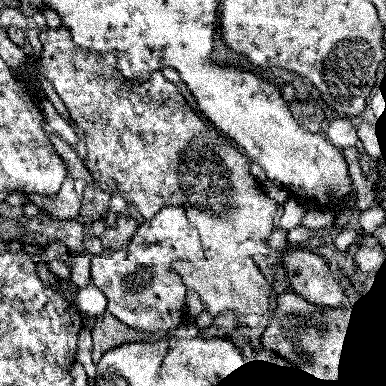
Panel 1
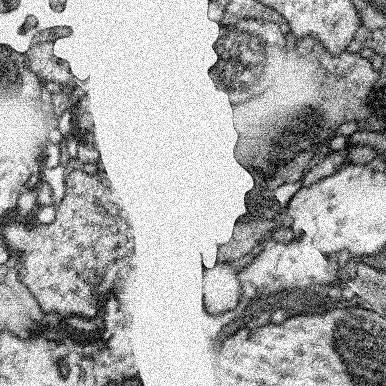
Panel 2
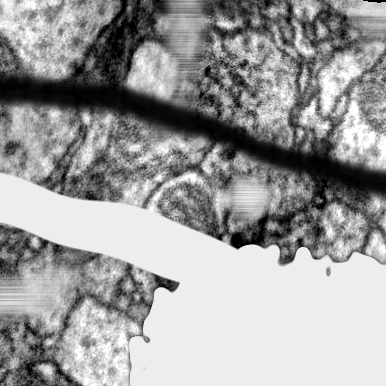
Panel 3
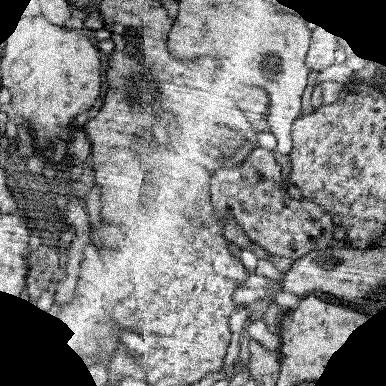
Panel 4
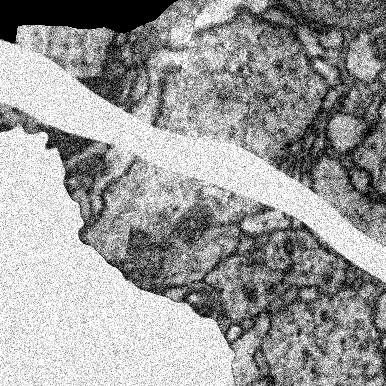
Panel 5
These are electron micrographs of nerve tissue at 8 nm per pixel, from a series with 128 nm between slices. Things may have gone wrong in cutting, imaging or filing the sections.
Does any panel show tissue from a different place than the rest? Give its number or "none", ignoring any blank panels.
none

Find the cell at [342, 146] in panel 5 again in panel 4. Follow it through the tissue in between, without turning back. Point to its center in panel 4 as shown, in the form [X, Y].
[260, 332]

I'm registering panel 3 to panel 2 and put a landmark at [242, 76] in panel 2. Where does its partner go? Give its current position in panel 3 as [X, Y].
[183, 202]

